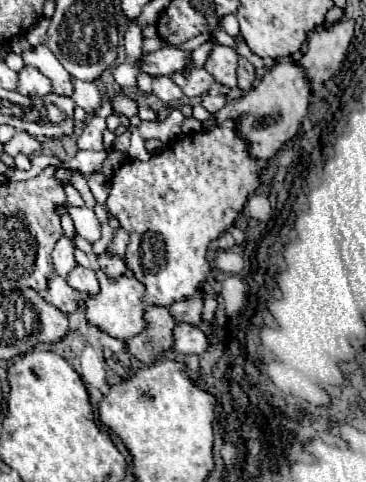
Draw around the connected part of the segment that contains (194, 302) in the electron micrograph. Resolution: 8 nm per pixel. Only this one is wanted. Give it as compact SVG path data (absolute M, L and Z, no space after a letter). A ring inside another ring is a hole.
M196 296L192 300L182 300L182 302L174 302L170 308L170 316L174 316L176 324L194 324L198 326L202 322L200 314L202 314L202 298Z

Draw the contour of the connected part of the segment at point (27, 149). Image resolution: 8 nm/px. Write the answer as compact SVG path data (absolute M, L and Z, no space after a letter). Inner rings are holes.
M18 132L10 142L6 142L4 144L4 152L8 154L8 156L16 156L16 154L26 154L26 156L30 156L30 154L34 154L34 152L38 152L40 150L40 142L34 138L34 136L30 136L28 132Z

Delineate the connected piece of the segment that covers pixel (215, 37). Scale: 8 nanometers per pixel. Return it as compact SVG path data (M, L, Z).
M220 26L210 34L210 40L214 42L214 44L222 44L222 46L234 46L234 38L232 36L228 36Z

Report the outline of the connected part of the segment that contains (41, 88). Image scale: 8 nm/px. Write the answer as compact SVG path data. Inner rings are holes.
M24 66L18 72L18 92L20 94L30 94L30 96L46 96L52 92L50 88L50 80L46 80L46 76L42 76L42 72L38 72L38 68L30 68Z

